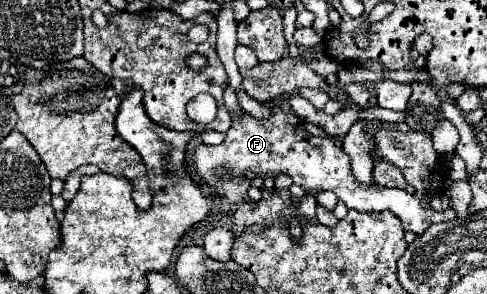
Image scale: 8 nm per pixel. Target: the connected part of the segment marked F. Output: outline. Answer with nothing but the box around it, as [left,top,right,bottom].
[192,107,454,235]

